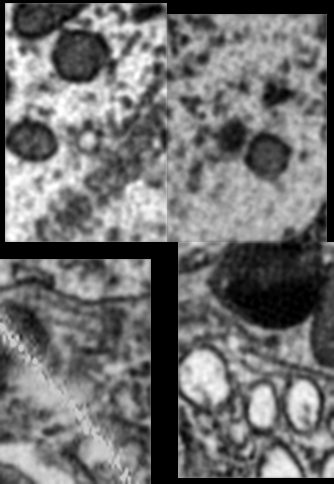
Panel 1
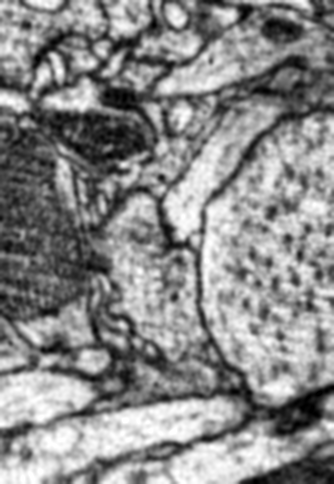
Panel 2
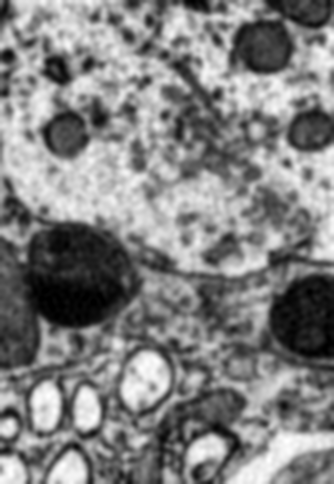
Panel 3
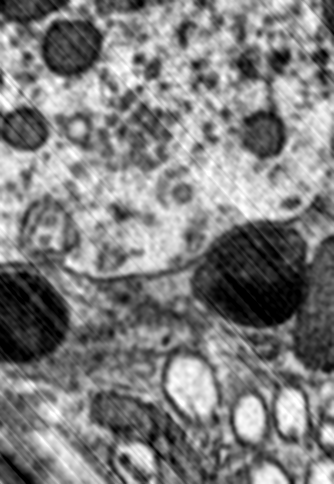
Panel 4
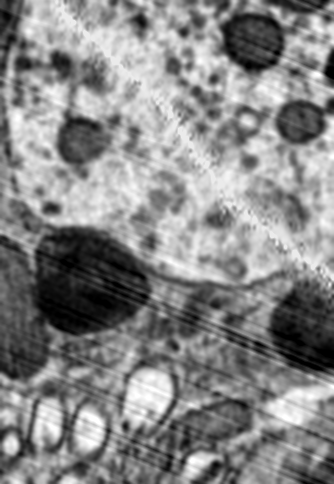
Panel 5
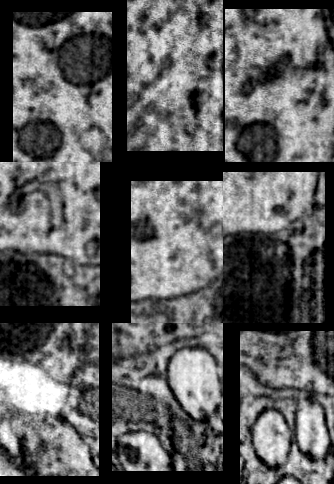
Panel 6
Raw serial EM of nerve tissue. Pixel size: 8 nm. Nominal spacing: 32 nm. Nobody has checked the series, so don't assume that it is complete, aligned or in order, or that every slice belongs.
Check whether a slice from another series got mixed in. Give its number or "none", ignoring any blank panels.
2

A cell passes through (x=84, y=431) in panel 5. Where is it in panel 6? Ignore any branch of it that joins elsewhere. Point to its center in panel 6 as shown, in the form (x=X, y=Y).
(x=270, y=435)

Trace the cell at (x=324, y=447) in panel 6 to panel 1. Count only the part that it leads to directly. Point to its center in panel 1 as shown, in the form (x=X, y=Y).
(x=301, y=400)

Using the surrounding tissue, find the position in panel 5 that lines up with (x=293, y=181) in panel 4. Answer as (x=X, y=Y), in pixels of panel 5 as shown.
(x=47, y=188)

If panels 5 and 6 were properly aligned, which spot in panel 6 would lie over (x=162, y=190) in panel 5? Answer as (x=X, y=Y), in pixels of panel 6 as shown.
(x=198, y=203)

